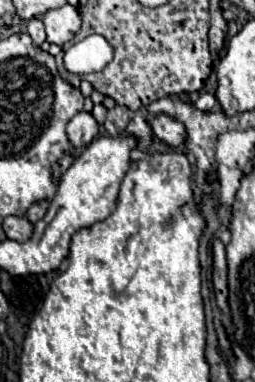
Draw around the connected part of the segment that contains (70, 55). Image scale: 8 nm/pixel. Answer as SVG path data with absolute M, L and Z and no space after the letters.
M92 34L72 44L64 54L64 66L68 72L74 74L90 74L100 72L112 60L112 46L106 42L104 36Z

